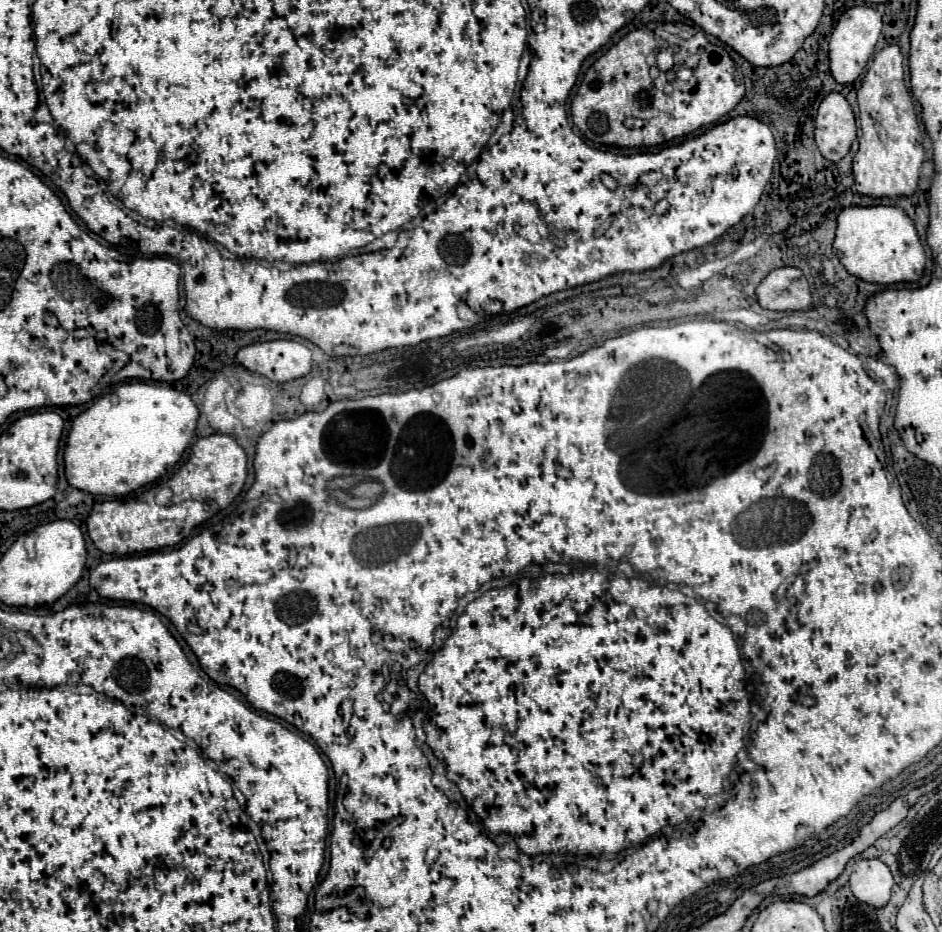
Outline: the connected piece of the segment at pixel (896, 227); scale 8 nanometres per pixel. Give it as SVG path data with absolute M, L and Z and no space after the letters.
M850 207L838 215L834 253L846 271L868 283L914 283L924 275L926 255L912 219L898 207Z

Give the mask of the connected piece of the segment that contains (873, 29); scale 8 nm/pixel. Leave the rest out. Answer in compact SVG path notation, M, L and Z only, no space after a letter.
M868 5L852 7L840 17L830 37L830 73L838 83L852 83L860 77L870 55L874 53L874 47L880 39L880 31L882 31L882 15Z

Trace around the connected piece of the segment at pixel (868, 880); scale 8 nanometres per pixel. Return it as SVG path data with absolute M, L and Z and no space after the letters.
M862 859L854 863L850 889L858 901L880 909L890 901L892 883L892 873L880 859Z

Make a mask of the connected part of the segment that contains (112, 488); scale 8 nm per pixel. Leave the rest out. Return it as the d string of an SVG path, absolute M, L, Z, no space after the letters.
M126 383L114 393L96 399L84 413L80 413L70 429L66 451L64 451L64 471L72 487L88 491L94 495L120 497L136 491L160 477L164 477L180 459L190 445L198 421L196 403L182 391L164 387L158 383Z

